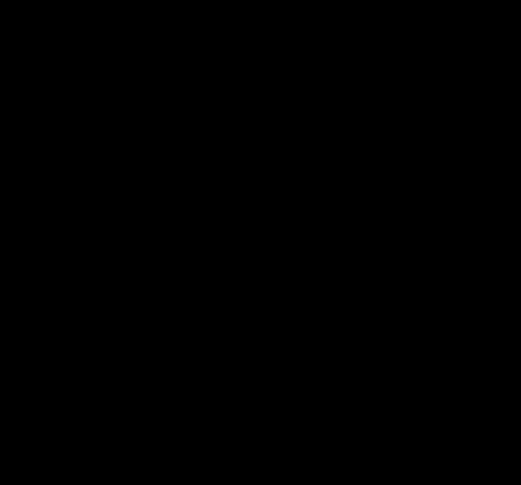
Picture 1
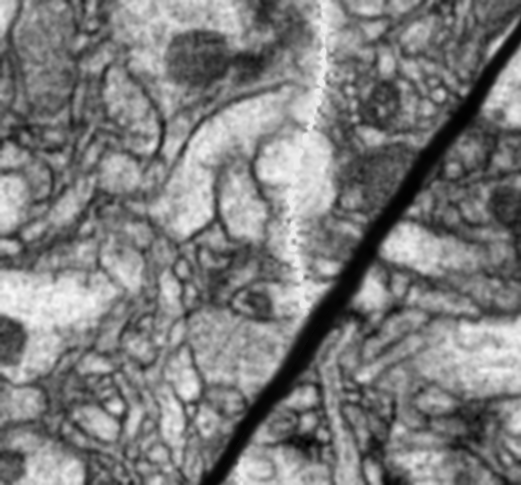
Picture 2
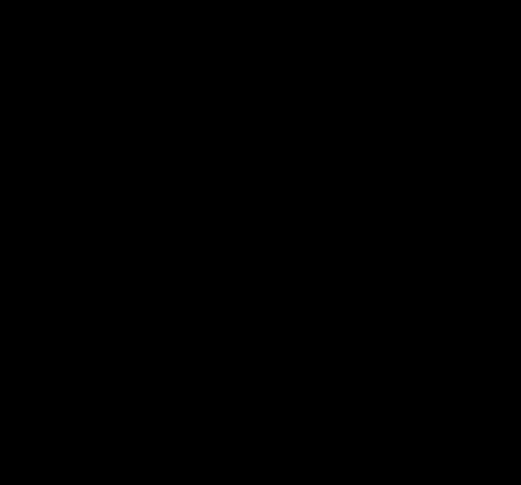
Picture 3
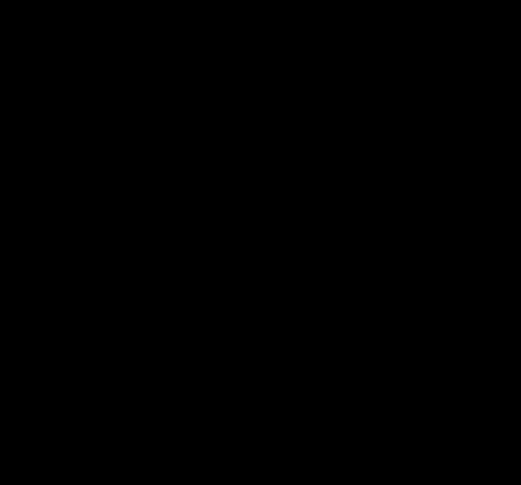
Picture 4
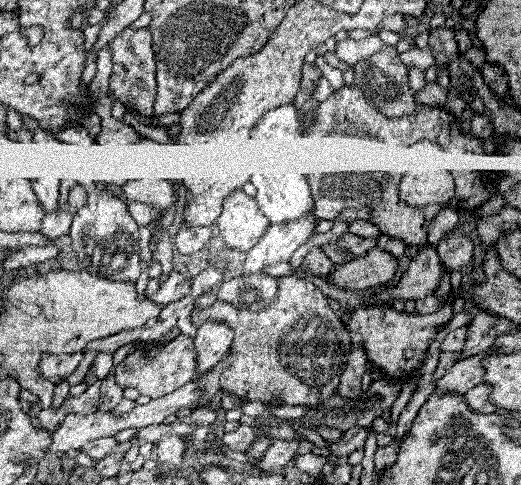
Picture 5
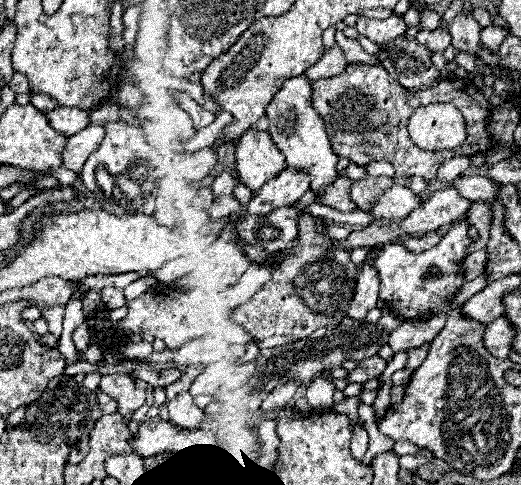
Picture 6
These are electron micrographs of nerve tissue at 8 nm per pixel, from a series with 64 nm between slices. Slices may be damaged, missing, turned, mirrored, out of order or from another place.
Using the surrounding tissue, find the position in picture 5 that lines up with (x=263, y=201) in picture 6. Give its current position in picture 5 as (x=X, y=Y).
(x=251, y=266)

